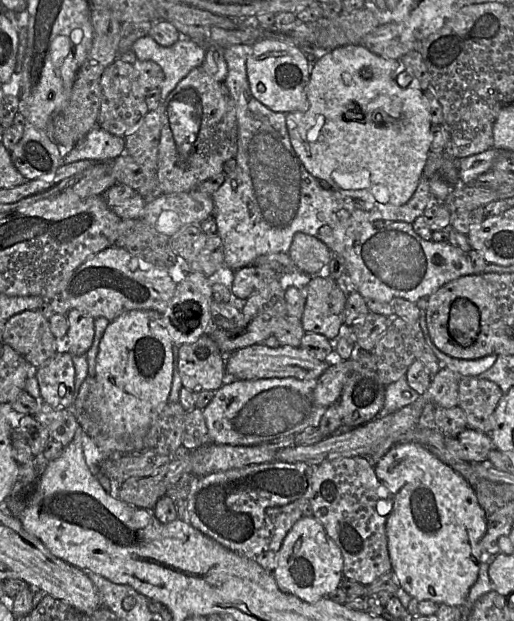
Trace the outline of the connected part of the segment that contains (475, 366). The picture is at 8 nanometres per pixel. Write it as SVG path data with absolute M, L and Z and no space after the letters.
M421 311L421 316L418 321L420 328L423 332L425 343L427 347L434 353L438 361L441 364L441 367L446 367L457 373L459 376L473 376L477 377L481 373L485 372L495 363L497 355L488 355L476 360L461 360L450 357L442 353L432 342L428 328L426 325L425 312Z

